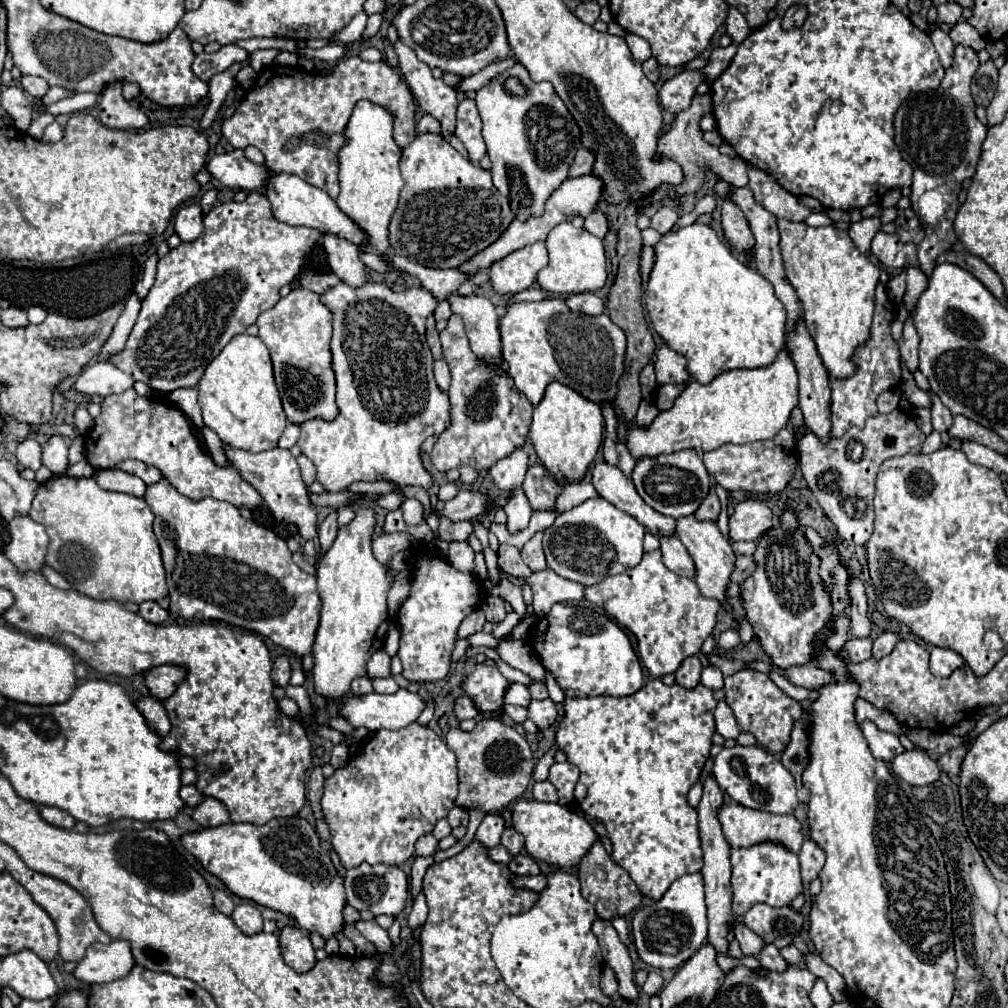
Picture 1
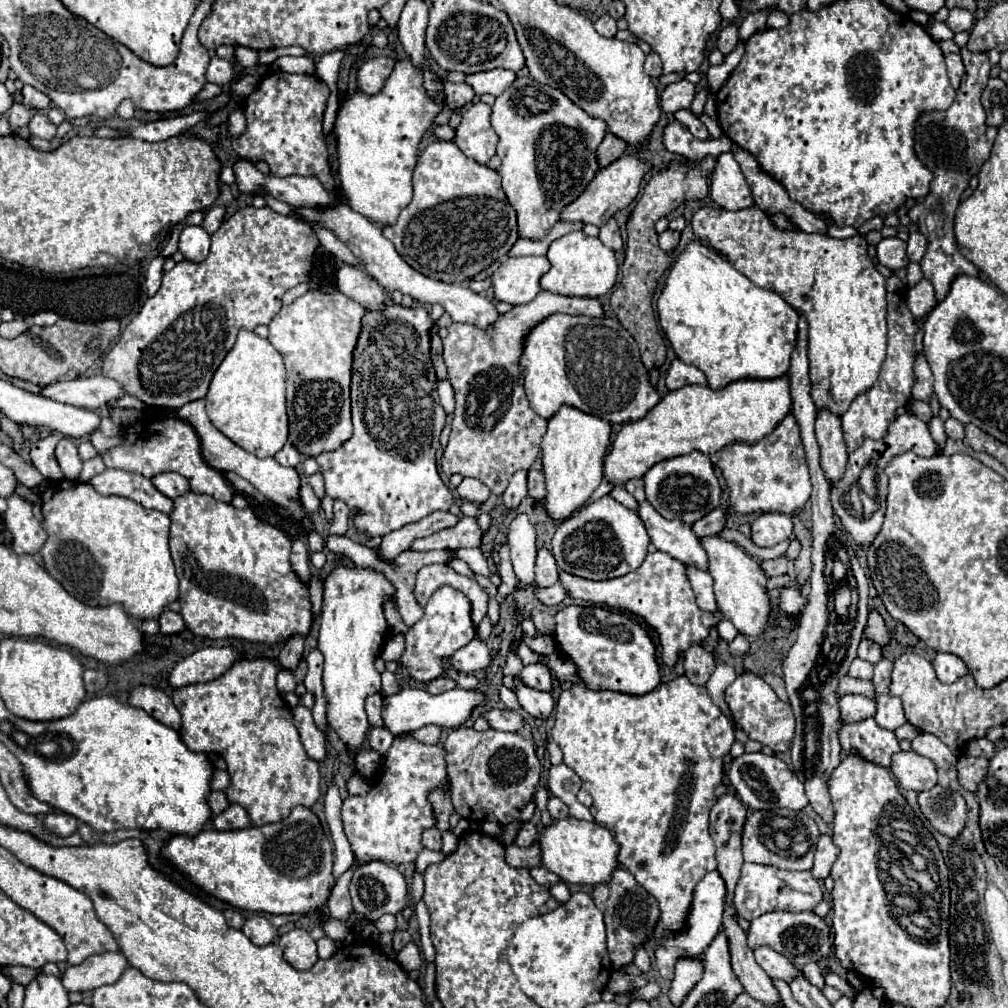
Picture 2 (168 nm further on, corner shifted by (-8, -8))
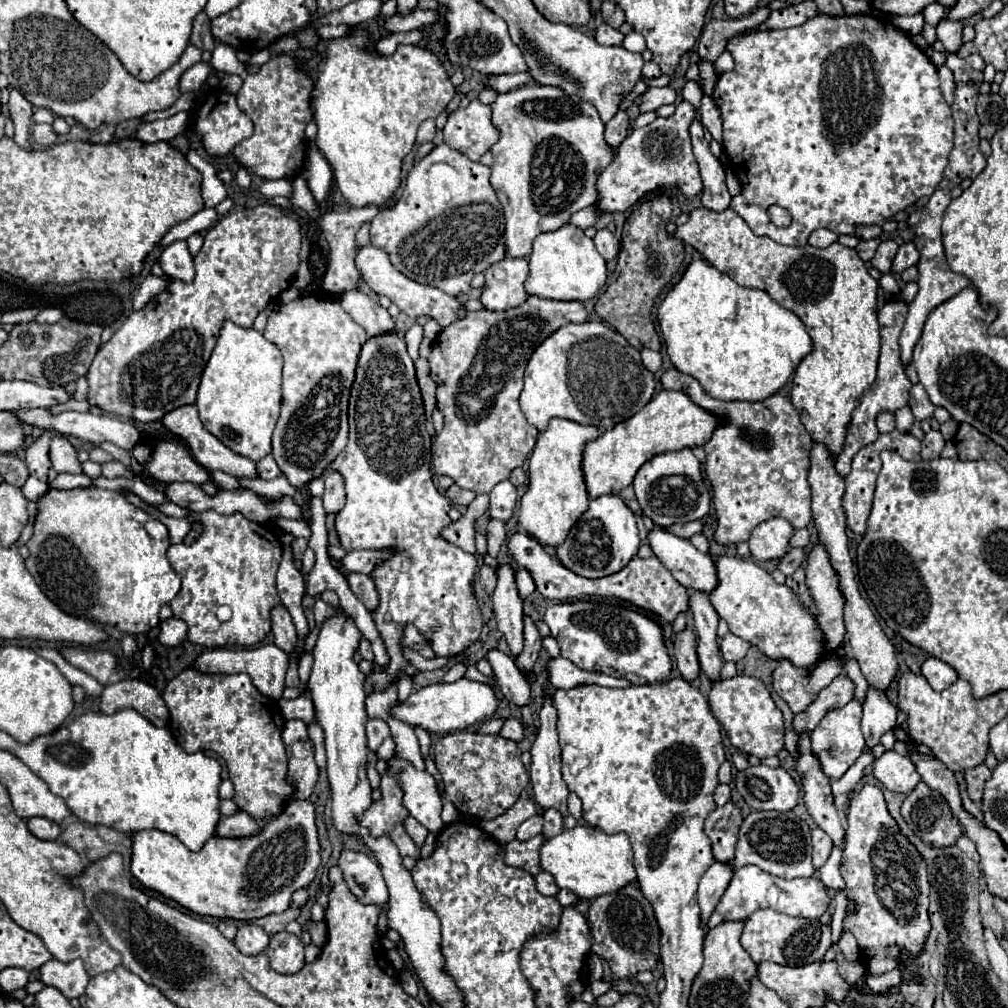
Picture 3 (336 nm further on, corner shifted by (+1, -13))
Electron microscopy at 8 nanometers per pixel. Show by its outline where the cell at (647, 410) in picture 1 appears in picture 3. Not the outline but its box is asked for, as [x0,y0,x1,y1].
[519,321,655,433]

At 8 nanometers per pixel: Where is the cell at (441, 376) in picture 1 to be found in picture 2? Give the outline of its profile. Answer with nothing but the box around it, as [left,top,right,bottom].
[438,380,454,414]

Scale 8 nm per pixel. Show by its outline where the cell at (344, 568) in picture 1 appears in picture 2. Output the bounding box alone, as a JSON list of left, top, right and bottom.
[318,562,394,752]

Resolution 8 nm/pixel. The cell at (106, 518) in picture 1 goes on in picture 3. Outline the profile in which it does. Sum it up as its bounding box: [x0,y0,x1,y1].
[27,487,181,635]

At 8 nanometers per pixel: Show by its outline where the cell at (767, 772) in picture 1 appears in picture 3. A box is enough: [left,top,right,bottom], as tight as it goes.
[735,767,799,811]

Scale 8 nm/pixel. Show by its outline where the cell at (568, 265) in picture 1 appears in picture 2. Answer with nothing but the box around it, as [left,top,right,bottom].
[540,230,618,298]

